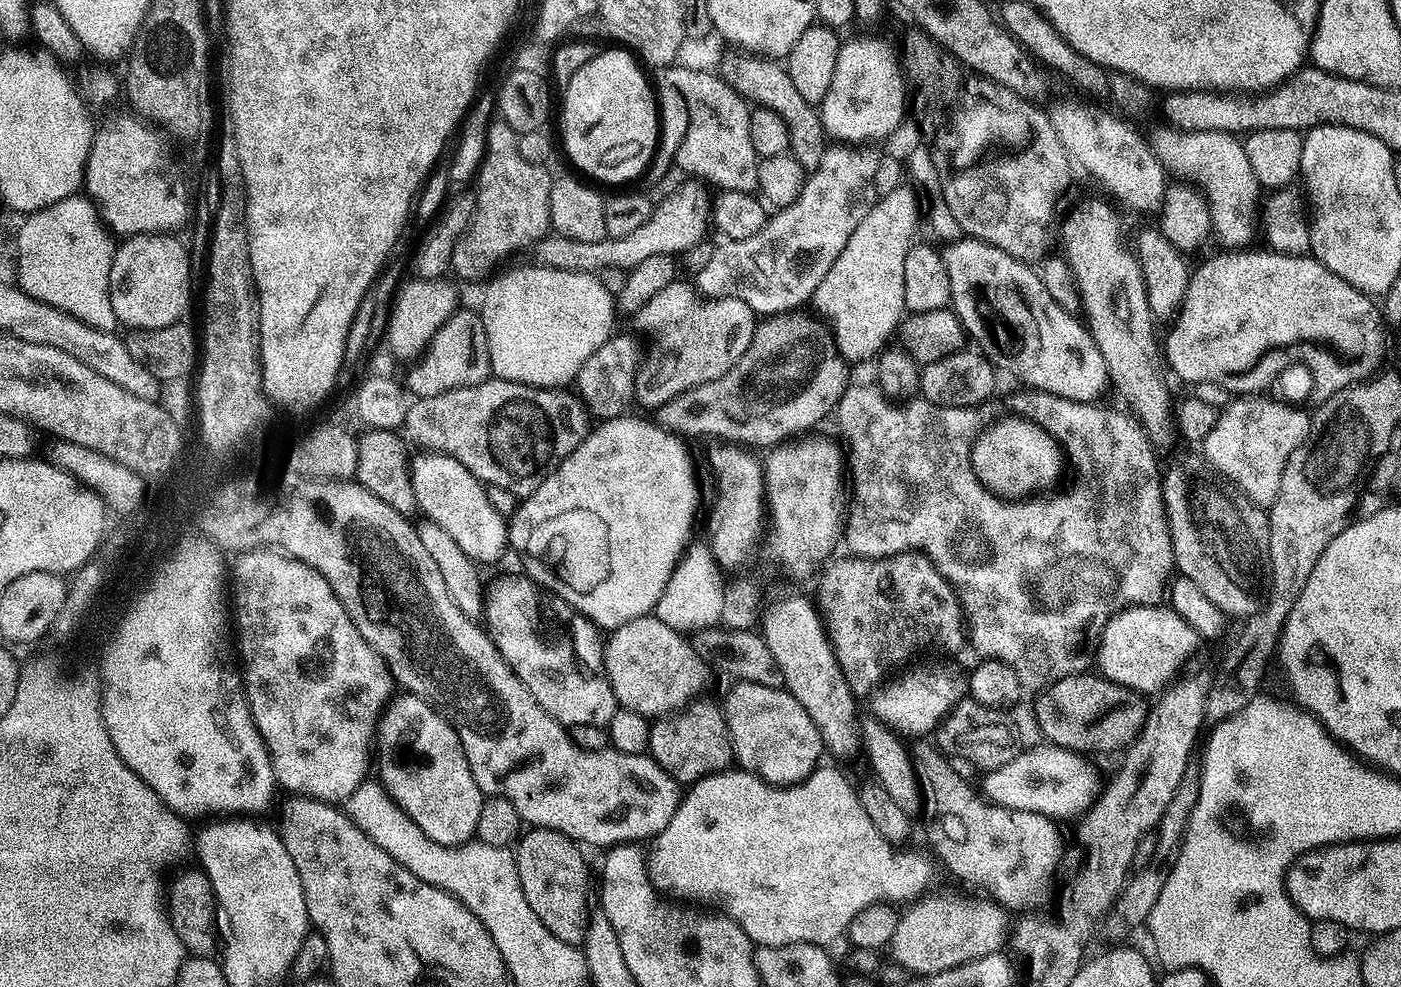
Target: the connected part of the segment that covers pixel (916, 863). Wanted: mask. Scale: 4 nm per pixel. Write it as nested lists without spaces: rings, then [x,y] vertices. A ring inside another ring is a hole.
[[[824,766],[814,769],[802,783],[787,786],[767,784],[755,772],[743,770],[719,772],[697,780],[683,793],[674,818],[670,818],[670,826],[666,826],[666,830],[652,837],[650,847],[646,852],[648,878],[656,887],[657,892],[680,902],[695,902],[697,905],[711,906],[719,910],[734,922],[738,922],[738,926],[742,926],[742,930],[752,939],[753,945],[765,948],[787,944],[828,946],[831,940],[836,940],[839,936],[843,937],[847,933],[850,922],[854,914],[858,914],[858,910],[879,902],[915,901],[925,895],[927,888],[924,887],[928,884],[927,862],[916,852],[904,852],[908,850],[897,850],[893,845],[888,844],[886,838],[878,834],[877,828],[870,823],[866,810],[862,810],[859,791],[855,787],[852,789],[851,782],[838,769],[824,768]]]

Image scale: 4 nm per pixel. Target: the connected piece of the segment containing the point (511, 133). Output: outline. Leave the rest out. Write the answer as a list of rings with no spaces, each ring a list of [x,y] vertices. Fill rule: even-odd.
[[[499,118],[491,121],[484,160],[474,177],[476,208],[452,255],[451,271],[464,280],[487,281],[507,256],[523,248],[531,249],[542,237],[549,235],[552,222],[550,190],[554,176],[547,172],[549,169],[545,165],[526,162],[522,150],[518,150],[519,141],[519,135],[506,121]]]

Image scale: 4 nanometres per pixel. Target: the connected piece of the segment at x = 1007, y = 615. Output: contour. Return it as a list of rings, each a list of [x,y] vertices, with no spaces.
[[[872,382],[868,385],[853,383],[836,403],[834,420],[840,423],[840,432],[845,440],[843,443],[846,448],[848,443],[849,448],[846,452],[846,464],[850,469],[850,503],[847,505],[846,519],[842,525],[842,540],[845,545],[848,543],[847,551],[853,556],[863,556],[866,560],[877,560],[883,556],[907,551],[919,552],[921,556],[925,556],[952,585],[957,599],[960,600],[960,611],[966,625],[966,640],[970,648],[972,644],[977,657],[1006,662],[1006,666],[1010,666],[1010,670],[1014,670],[1014,674],[1018,676],[1018,682],[1024,690],[1043,690],[1062,678],[1089,671],[1094,664],[1093,653],[1099,645],[1100,635],[1104,633],[1108,619],[1124,608],[1159,605],[1163,596],[1165,599],[1166,589],[1174,576],[1176,559],[1168,529],[1168,515],[1164,509],[1162,471],[1160,472],[1159,466],[1156,465],[1157,453],[1154,451],[1154,445],[1135,416],[1119,407],[1100,407],[1099,403],[1079,404],[1066,398],[1058,398],[1054,394],[1032,396],[1032,412],[1040,416],[1037,426],[1047,430],[1059,442],[1069,465],[1080,464],[1080,484],[1074,484],[1076,492],[1072,492],[1072,496],[1061,491],[1064,500],[1059,500],[1054,494],[1049,498],[1025,499],[1023,508],[1004,508],[1008,501],[1001,498],[1000,508],[996,508],[996,512],[984,512],[984,493],[988,489],[980,483],[977,476],[973,476],[972,458],[964,460],[964,448],[971,452],[974,439],[971,416],[973,413],[969,409],[940,408],[934,402],[923,398],[896,403],[888,399]]]

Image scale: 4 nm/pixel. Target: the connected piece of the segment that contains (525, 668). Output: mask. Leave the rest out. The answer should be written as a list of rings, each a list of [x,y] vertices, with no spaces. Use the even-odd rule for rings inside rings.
[[[528,574],[500,576],[493,584],[489,583],[482,613],[486,631],[510,670],[518,674],[546,714],[565,726],[606,726],[614,718],[618,705],[604,672],[605,641],[587,616],[578,615],[561,596],[555,596],[544,586]]]

